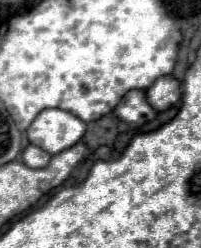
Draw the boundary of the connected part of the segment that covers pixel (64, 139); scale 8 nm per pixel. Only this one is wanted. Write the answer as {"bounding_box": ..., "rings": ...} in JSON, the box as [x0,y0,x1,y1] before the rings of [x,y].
{"bounding_box":[27,108,87,154],"rings":[[[49,108],[33,120],[31,128],[27,130],[27,138],[45,152],[59,154],[61,150],[77,144],[83,138],[85,128],[87,124],[75,114],[61,108]]]}

